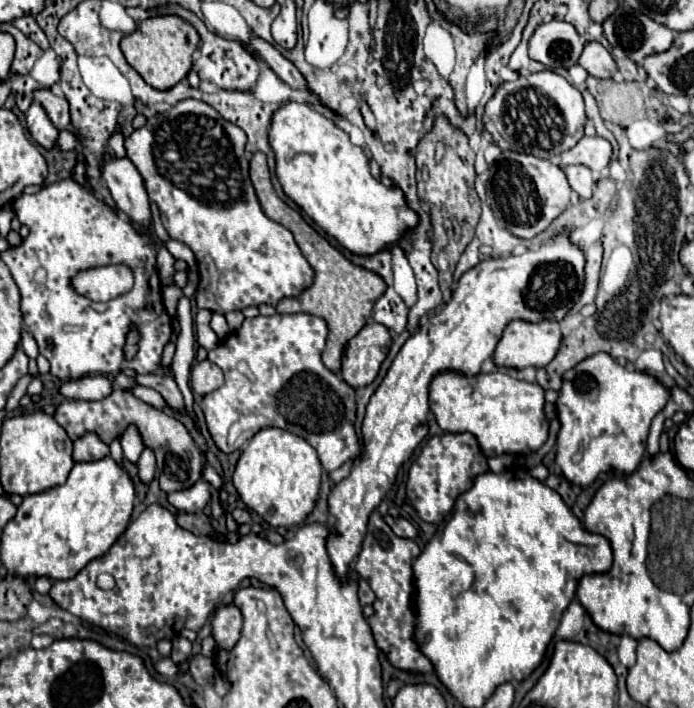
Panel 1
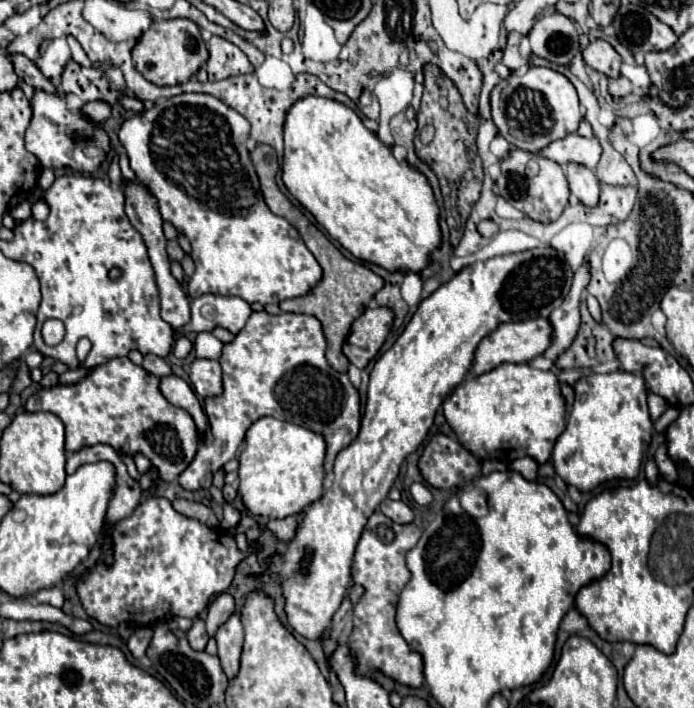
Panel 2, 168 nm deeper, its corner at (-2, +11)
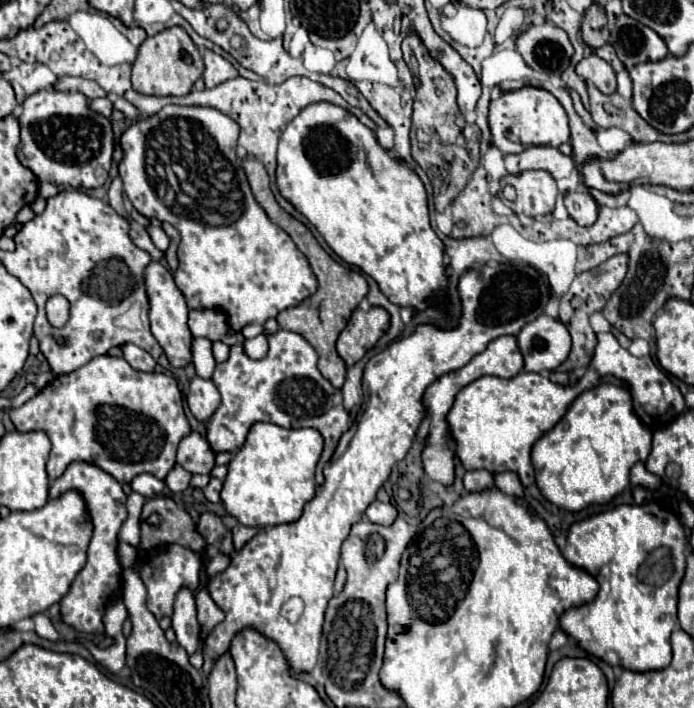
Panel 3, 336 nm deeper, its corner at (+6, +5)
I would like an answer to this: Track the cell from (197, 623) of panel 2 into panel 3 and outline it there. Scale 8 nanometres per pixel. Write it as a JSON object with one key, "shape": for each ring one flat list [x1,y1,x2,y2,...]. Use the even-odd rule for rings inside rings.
{"shape":[[181,589,175,599,173,613,173,631,177,635,177,643,193,655,199,651,199,623,195,615,195,595,189,589]]}

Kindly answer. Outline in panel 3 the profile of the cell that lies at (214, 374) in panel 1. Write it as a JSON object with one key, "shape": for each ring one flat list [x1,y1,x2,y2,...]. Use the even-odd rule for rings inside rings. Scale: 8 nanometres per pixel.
{"shape":[[199,375,191,379,187,405,199,421,207,421,213,415,213,411,219,407,219,403,221,403,221,395,211,379,203,379]]}

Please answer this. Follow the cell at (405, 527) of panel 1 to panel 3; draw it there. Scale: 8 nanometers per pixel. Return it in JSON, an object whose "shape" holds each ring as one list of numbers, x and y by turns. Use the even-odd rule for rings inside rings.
{"shape":[[373,501,371,505,369,505,369,509,365,511,365,517,371,521,371,523,377,523,377,525,385,525,385,527,389,527,389,525,393,525,393,521,397,519,397,509,395,509,395,505,391,505,391,503,381,503,381,501]]}

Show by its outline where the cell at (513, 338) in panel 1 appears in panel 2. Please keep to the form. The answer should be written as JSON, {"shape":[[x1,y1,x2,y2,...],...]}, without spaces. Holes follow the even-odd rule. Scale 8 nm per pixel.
{"shape":[[533,319,533,321,519,321,513,325,499,325,481,345,475,349,475,359,471,365,473,375,483,375,491,369,495,369,501,363,527,363,533,357,539,357,545,353,551,341,551,325,547,319]]}

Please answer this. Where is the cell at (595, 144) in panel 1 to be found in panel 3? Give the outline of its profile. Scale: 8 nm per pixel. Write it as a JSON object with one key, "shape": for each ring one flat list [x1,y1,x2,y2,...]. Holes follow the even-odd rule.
{"shape":[[529,147,519,155,507,155,505,167,509,173,521,173,525,169,545,169,555,181,573,173,575,161,571,155,563,155,557,147]]}

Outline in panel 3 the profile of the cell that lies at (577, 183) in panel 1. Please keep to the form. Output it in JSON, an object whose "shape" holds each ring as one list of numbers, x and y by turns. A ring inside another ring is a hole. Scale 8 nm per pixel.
{"shape":[[571,191,563,197,565,207,569,215,579,223,579,225,593,225,597,219,597,203,589,193,583,191]]}

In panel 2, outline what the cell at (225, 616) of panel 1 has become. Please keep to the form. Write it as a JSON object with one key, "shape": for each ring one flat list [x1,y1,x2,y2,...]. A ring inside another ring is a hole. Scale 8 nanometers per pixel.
{"shape":[[239,615,229,617,219,627,215,641,217,641,217,657,221,661,221,667,227,679,233,679,239,671,239,659,241,659,241,647,243,647,243,625]]}

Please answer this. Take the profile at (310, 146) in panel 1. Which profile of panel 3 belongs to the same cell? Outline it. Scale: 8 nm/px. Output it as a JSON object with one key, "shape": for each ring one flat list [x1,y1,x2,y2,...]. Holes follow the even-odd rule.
{"shape":[[333,103,307,105,283,131,277,151,279,193,309,219,327,245,349,265,371,275,391,303,425,309,431,293,445,289,443,243,429,223,427,195,417,173,395,161,355,115]]}

